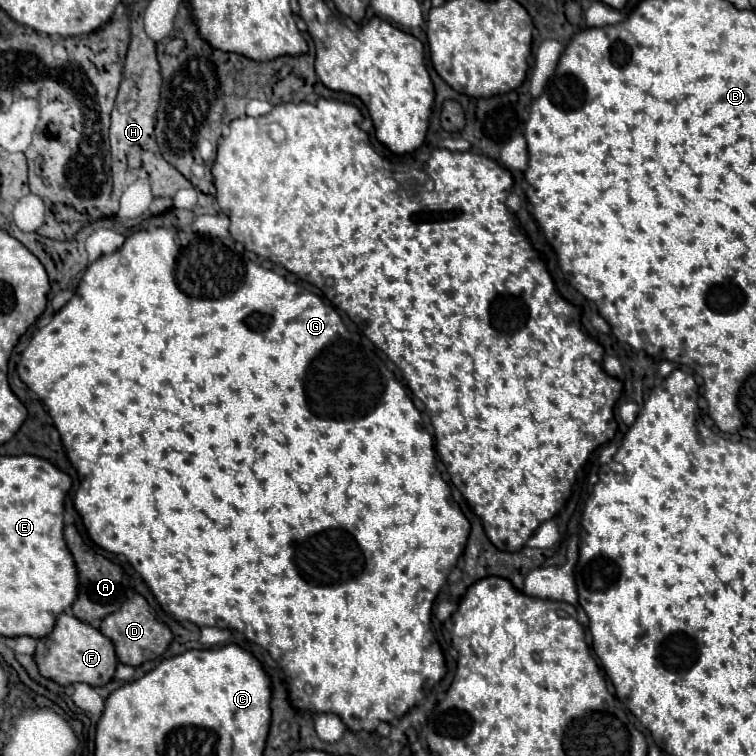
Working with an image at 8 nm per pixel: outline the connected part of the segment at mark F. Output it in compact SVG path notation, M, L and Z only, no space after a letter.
M60 614L54 630L38 640L34 662L40 670L40 674L48 680L54 680L56 684L68 686L76 682L84 682L90 686L104 686L112 680L112 674L116 670L116 654L112 642L100 634L100 630L92 628L86 622L80 622L72 614Z

